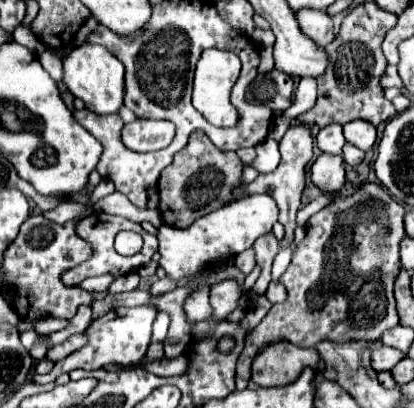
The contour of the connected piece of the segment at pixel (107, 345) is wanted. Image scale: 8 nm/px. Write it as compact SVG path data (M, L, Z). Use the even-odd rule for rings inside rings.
M138 306L138 308L116 308L108 312L102 318L92 320L92 326L86 328L88 342L74 350L70 356L58 360L52 368L52 372L46 375L34 374L32 381L38 384L54 382L60 374L70 372L74 368L84 368L84 370L98 370L110 364L120 364L120 366L132 366L144 360L148 344L152 342L152 322L156 318L156 308L154 306Z

